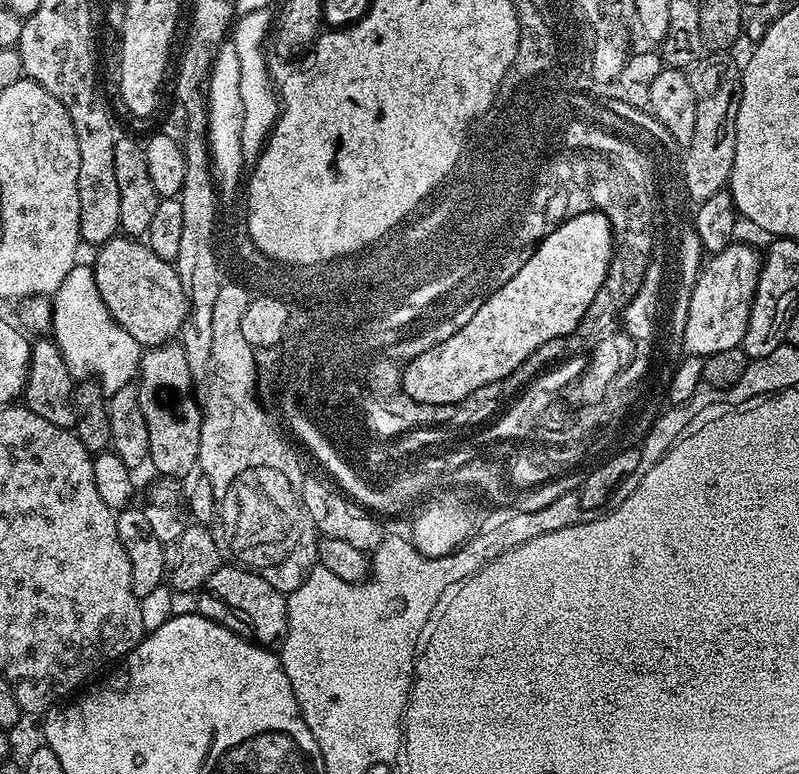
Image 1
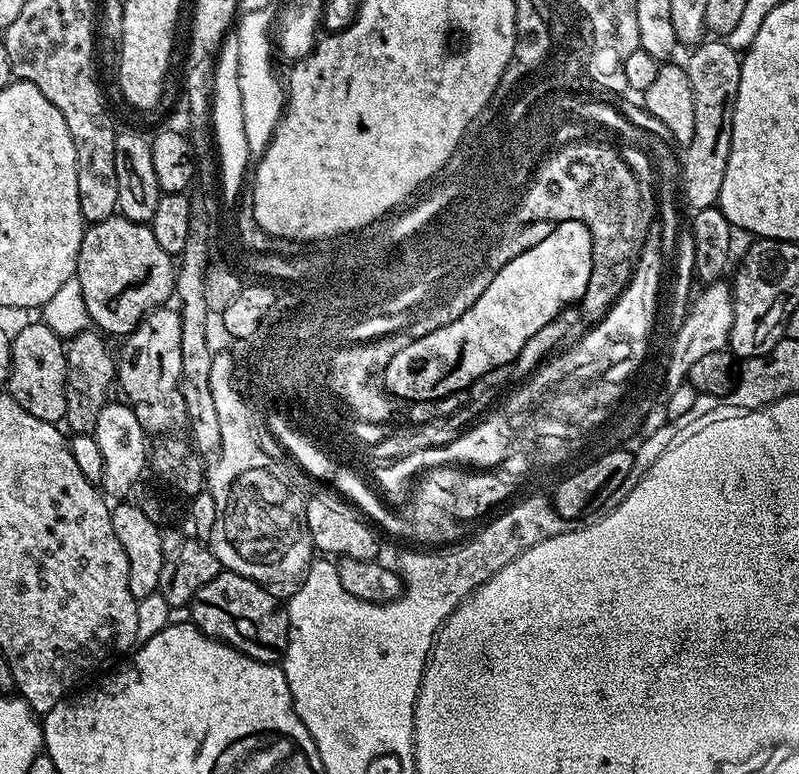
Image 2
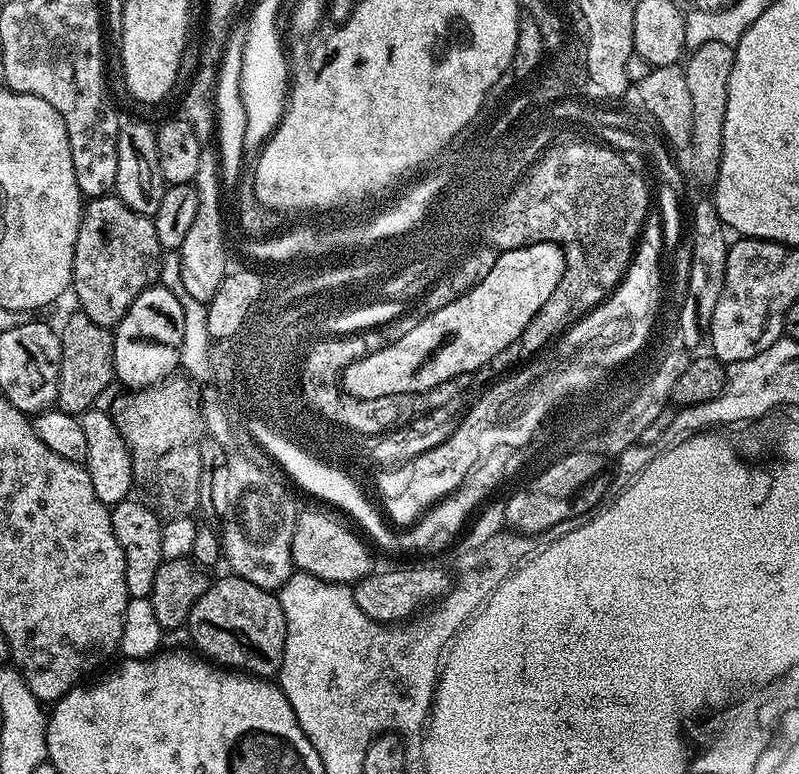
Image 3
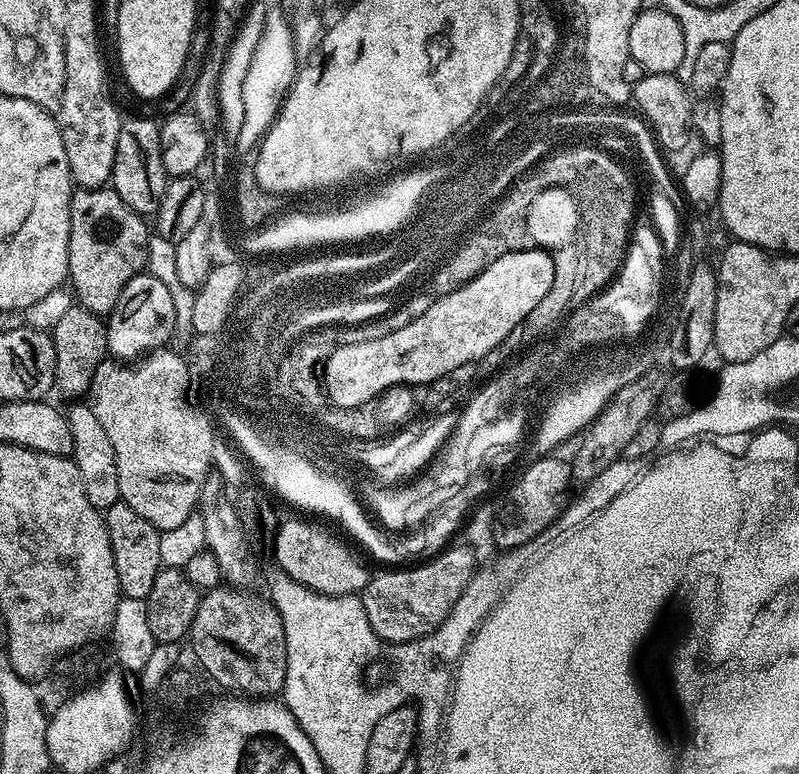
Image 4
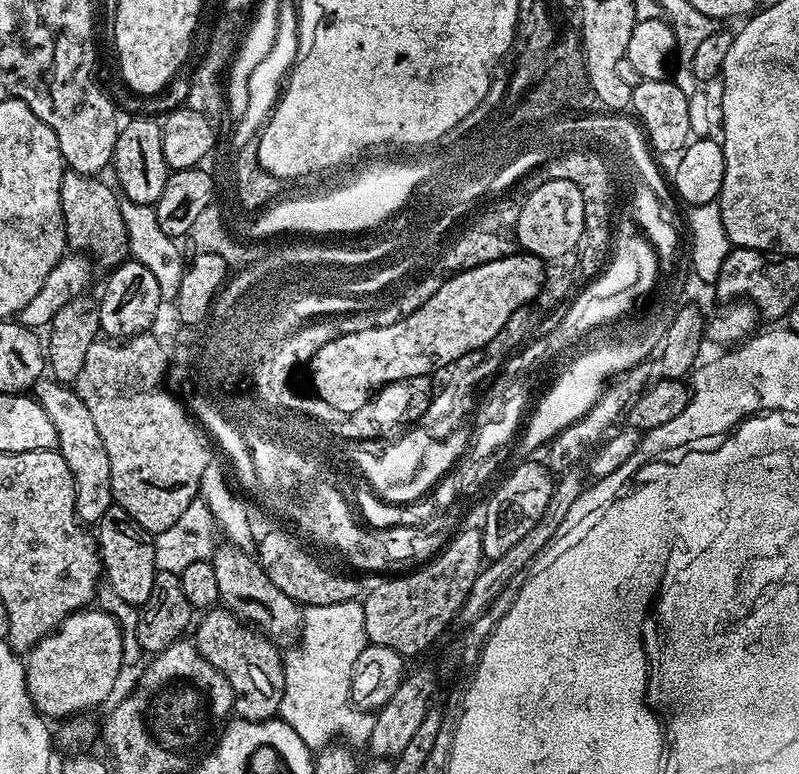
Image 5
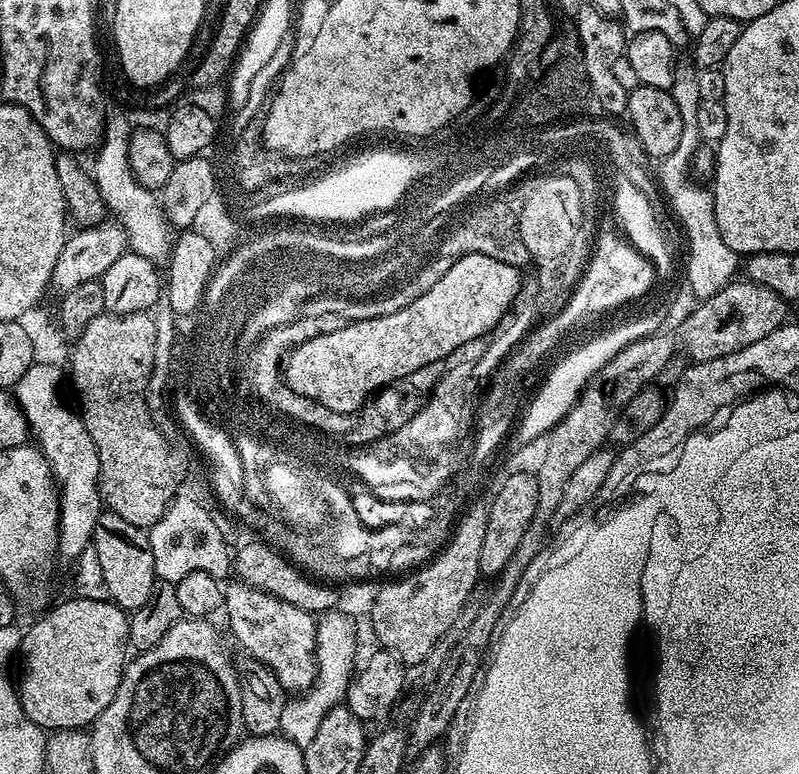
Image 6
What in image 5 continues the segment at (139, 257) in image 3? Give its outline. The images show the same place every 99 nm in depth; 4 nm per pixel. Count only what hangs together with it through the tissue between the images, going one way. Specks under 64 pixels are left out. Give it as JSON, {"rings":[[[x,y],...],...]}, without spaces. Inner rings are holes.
{"rings":[[[65,171],[60,191],[64,239],[69,249],[87,250],[99,267],[101,264],[105,270],[112,270],[123,264],[129,255],[128,234],[120,209],[121,197],[111,183],[103,184],[102,181],[103,179],[94,176]]]}

